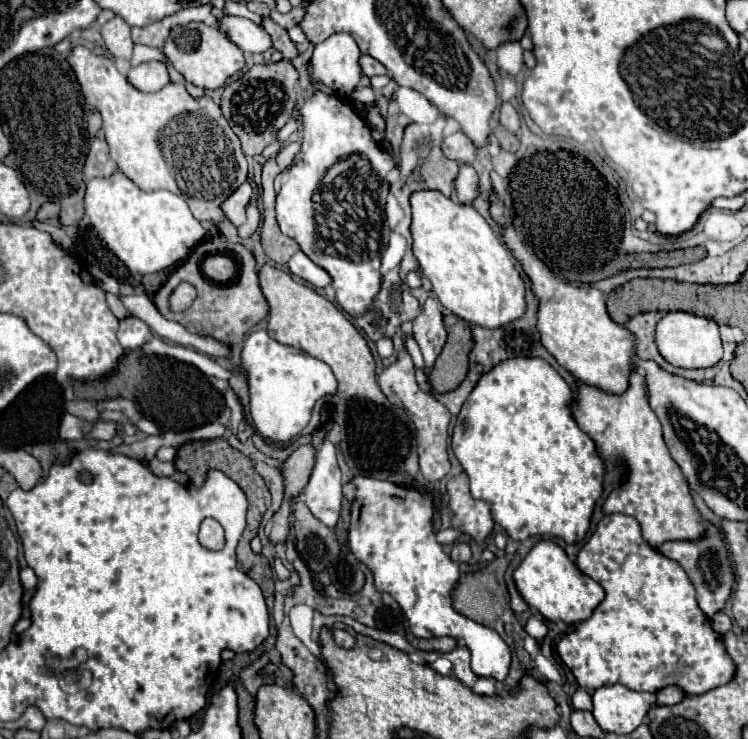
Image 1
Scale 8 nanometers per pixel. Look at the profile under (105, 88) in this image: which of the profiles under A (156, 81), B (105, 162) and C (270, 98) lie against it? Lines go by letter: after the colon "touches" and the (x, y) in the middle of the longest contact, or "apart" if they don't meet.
A: touches (142, 90)
B: touches (109, 152)
C: touches (232, 129)

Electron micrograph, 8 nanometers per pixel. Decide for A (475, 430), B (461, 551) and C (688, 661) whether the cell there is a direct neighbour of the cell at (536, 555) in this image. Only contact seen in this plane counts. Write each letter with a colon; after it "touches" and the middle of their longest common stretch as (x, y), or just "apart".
A: touches (544, 538)
B: apart
C: touches (595, 582)

